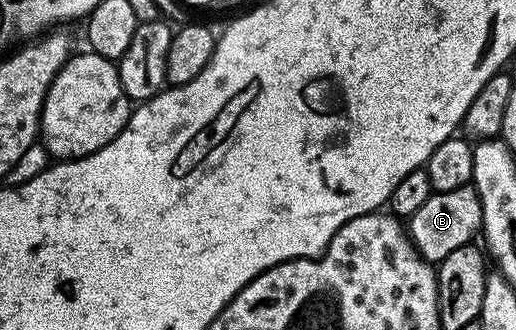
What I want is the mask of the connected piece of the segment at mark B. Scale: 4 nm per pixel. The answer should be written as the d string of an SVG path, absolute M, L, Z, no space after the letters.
M474 186L461 189L449 189L432 193L429 201L409 217L411 243L422 259L432 265L438 265L453 249L461 249L472 242L474 235L480 234L483 225L483 210L479 194Z

